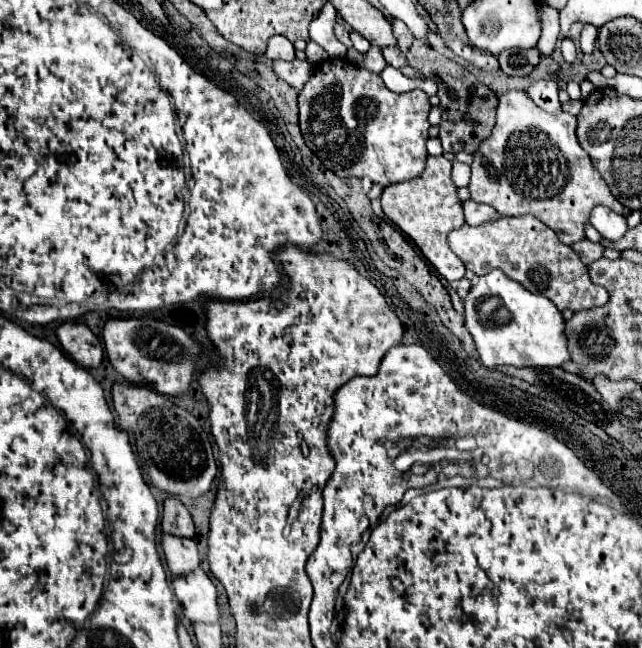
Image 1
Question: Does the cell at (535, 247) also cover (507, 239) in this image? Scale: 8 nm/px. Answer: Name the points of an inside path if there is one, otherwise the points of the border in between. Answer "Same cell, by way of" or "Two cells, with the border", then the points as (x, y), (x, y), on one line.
Same cell, by way of (519, 248), (512, 235)

